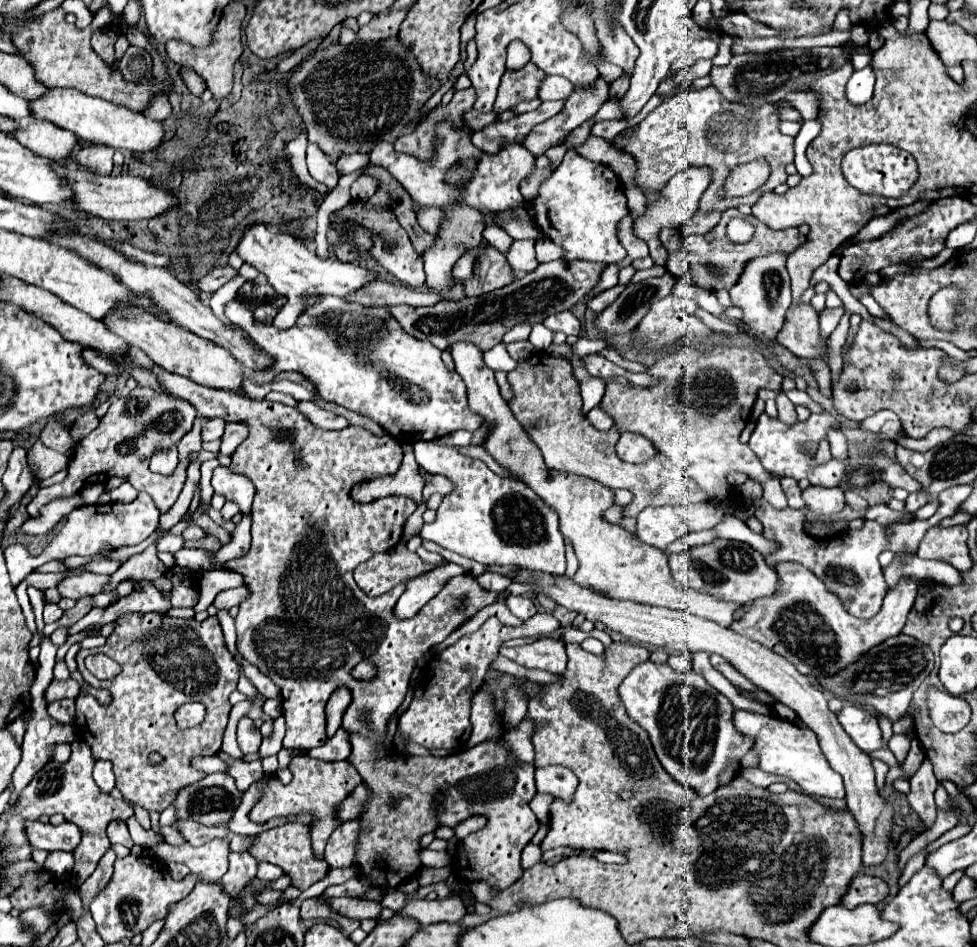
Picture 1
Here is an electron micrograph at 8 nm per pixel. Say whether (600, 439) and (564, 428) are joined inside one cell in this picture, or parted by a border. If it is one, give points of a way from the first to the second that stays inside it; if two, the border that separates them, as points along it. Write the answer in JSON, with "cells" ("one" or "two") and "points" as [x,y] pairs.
{"cells":"one","points":[[599,439]]}

